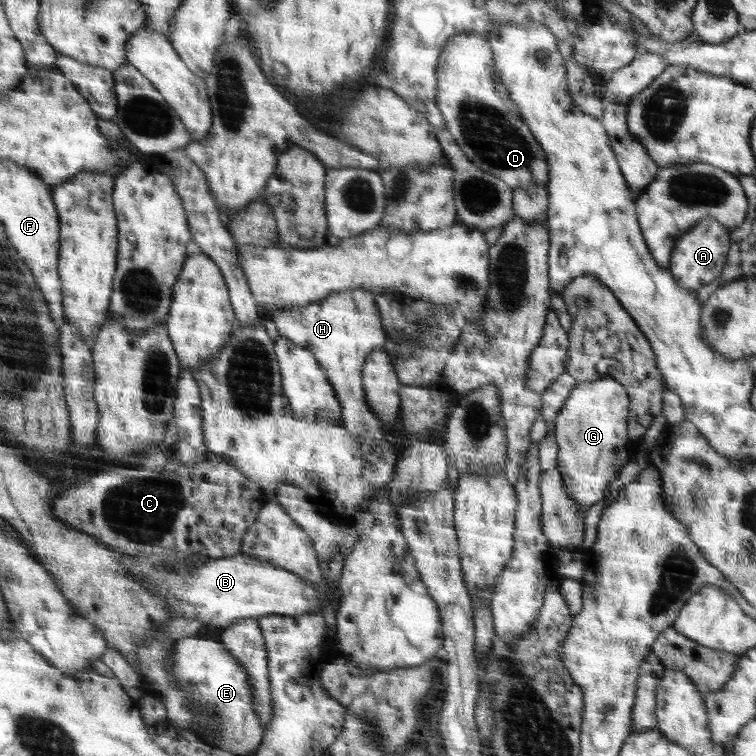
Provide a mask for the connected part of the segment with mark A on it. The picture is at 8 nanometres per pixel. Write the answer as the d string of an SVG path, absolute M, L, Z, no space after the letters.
M714 218L702 219L689 232L681 237L678 248L674 248L674 264L670 264L669 271L673 273L678 285L698 292L703 286L712 282L716 276L722 274L726 261L726 254L732 247L732 235L728 234L725 225L719 224Z

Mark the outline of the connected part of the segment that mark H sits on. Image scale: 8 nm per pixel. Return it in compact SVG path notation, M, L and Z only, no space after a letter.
M365 289L334 291L325 299L308 303L286 312L273 312L269 315L276 323L279 336L309 348L313 356L328 373L329 381L337 391L342 408L342 427L354 435L370 435L384 439L381 424L371 412L365 400L364 360L368 360L370 350L384 345L386 332L382 330L381 311L377 307L376 296Z

